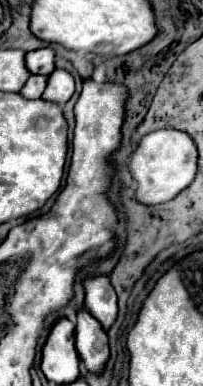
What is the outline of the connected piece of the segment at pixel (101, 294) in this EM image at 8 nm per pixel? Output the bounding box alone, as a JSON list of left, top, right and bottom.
[83,275,117,331]

